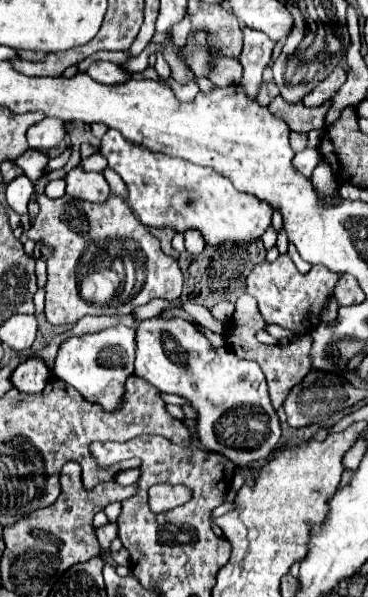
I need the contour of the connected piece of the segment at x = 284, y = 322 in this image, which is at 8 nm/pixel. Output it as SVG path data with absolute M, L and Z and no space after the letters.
M285 253L279 255L275 261L261 261L259 265L255 265L245 285L247 285L247 293L257 299L259 313L267 323L277 323L283 329L291 331L295 337L301 337L305 333L313 333L321 323L323 305L333 295L339 277L341 275L331 273L321 265L313 265L307 275L301 275L293 265L291 257Z

